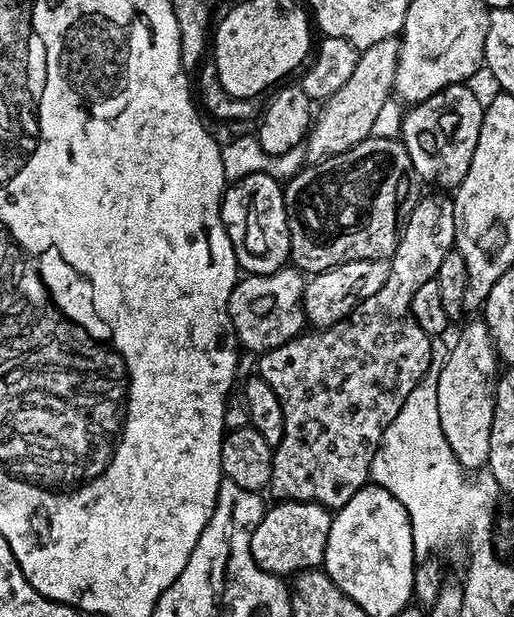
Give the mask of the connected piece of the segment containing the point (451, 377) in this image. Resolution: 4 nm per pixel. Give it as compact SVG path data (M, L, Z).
M482 319L472 321L451 342L446 363L442 363L442 375L438 375L438 423L442 423L442 435L450 443L450 451L466 471L480 471L488 464L490 455L490 427L494 423L496 406L496 382L498 380L498 358L488 325Z

